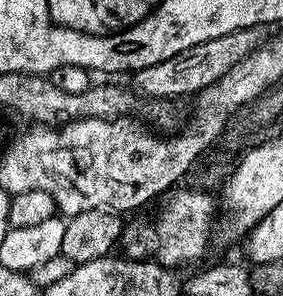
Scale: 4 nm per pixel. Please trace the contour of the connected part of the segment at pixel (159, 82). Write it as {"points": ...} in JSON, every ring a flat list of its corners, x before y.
{"points":[[263,26,242,28,238,32,230,32,226,36,218,36,214,40,206,40,202,44,194,44,194,48,186,48,186,52,178,52,178,56,170,56,170,60,158,60,158,64,150,64,146,68,135,71,131,75,131,85,137,95,148,100,176,100,194,96,210,84,214,84,238,60,246,60,250,52,254,52,266,41,266,30]]}

